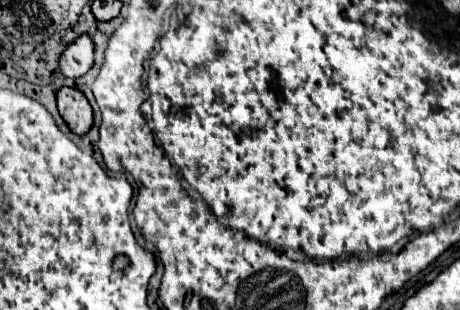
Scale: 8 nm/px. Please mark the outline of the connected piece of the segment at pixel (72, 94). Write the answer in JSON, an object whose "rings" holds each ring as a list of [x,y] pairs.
{"rings":[[[60,88],[56,96],[60,116],[68,128],[78,136],[88,134],[92,126],[92,106],[88,104],[86,96],[76,88]]]}

